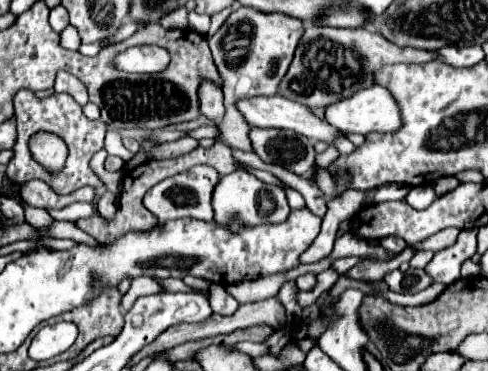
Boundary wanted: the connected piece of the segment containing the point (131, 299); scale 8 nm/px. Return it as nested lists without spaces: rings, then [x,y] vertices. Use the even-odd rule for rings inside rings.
[[[148,276],[132,278],[130,288],[128,288],[128,292],[122,296],[120,306],[122,306],[122,310],[128,312],[130,306],[136,302],[136,298],[146,296],[146,294],[156,294],[156,292],[160,292],[160,286],[158,286],[158,282],[156,282],[154,278],[148,278]]]

